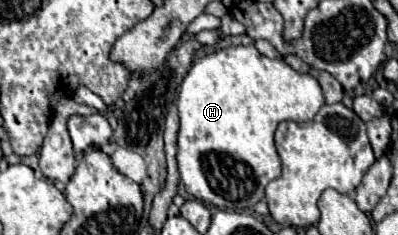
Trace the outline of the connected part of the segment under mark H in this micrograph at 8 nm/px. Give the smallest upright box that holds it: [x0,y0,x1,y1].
[177,46,325,210]

